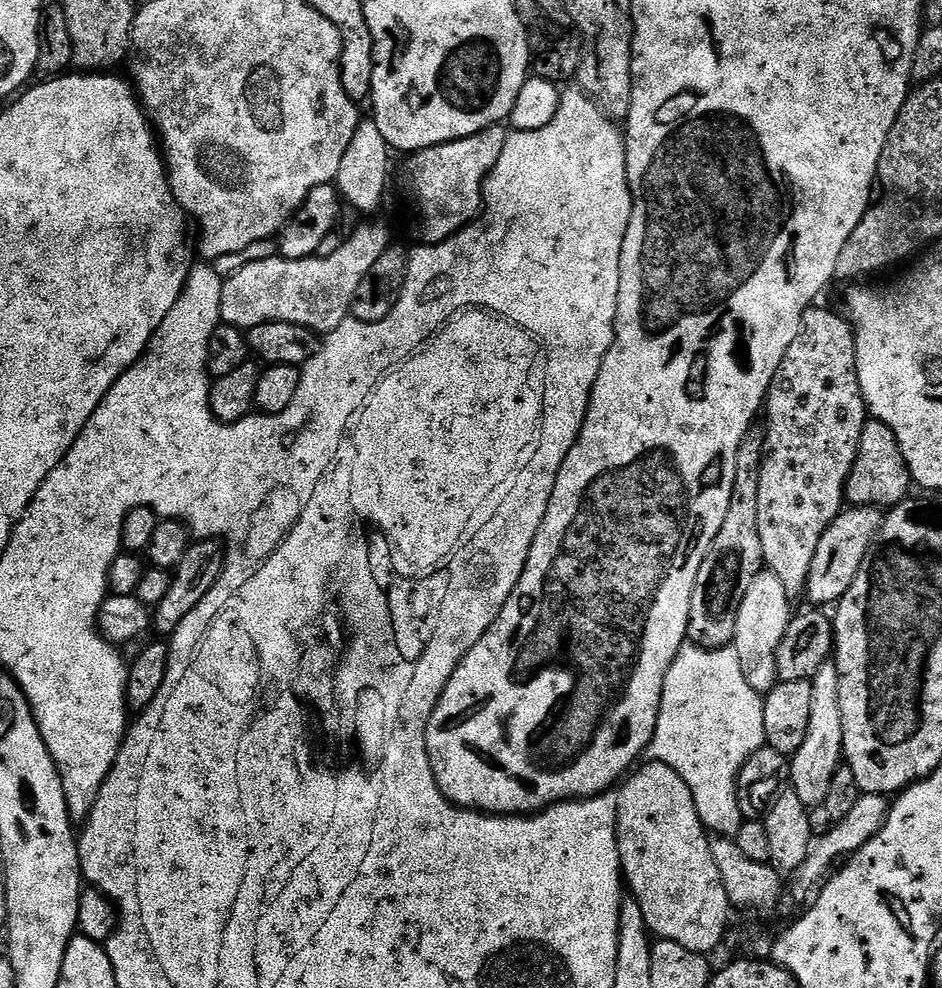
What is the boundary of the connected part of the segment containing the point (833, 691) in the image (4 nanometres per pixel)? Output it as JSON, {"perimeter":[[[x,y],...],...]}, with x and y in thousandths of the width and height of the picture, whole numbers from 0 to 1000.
{"perimeter":[[[880,670],[866,679],[862,689],[862,715],[860,719],[860,739],[856,751],[839,766],[839,798],[859,816],[874,815],[881,804],[885,783],[896,769],[896,748],[894,747],[894,719],[890,706],[890,678]]]}

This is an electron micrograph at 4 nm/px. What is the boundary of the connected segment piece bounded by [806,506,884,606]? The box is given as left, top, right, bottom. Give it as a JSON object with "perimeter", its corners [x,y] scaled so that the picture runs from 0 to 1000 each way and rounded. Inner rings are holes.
{"perimeter":[[[900,512],[887,521],[885,528],[881,528],[877,540],[873,540],[868,557],[864,559],[864,569],[860,573],[856,603],[866,610],[863,612],[883,613],[896,604],[898,597],[907,589],[926,548],[937,531],[938,518],[932,514]]]}

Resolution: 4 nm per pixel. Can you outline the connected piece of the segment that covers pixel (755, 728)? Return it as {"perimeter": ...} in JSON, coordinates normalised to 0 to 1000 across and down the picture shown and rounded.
{"perimeter":[[[780,655],[723,656],[707,682],[699,735],[686,765],[689,770],[720,779],[732,796],[743,831],[763,847],[781,847],[791,832],[783,801],[786,780],[806,757],[812,756],[810,722],[811,704],[796,698]]]}

